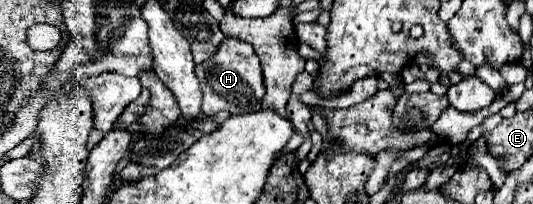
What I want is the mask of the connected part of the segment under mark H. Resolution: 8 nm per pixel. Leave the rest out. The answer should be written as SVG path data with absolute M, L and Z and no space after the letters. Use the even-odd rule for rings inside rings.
M224 38L208 60L196 66L196 76L202 84L202 110L212 116L214 112L228 110L230 114L248 114L260 110L262 96L264 96L264 82L258 56L250 44L244 44L236 38Z

